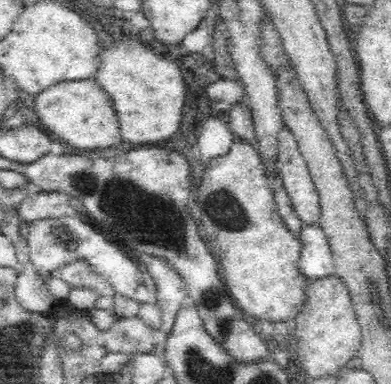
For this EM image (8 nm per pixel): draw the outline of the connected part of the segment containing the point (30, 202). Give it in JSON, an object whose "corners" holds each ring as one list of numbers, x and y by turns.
{"corners":[[38,192,26,196,18,206,18,218,26,222,46,220,46,218,62,218,62,216,78,216,78,212,70,204,70,194,64,192]]}

